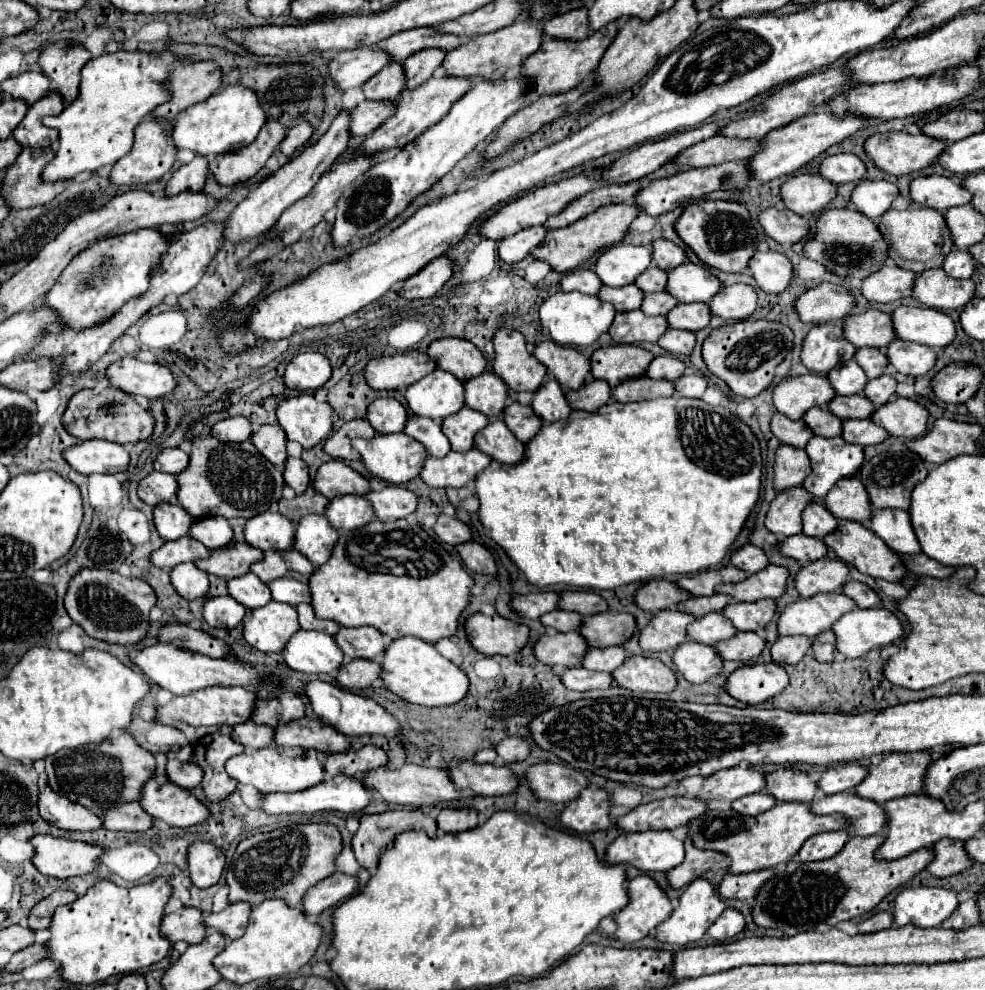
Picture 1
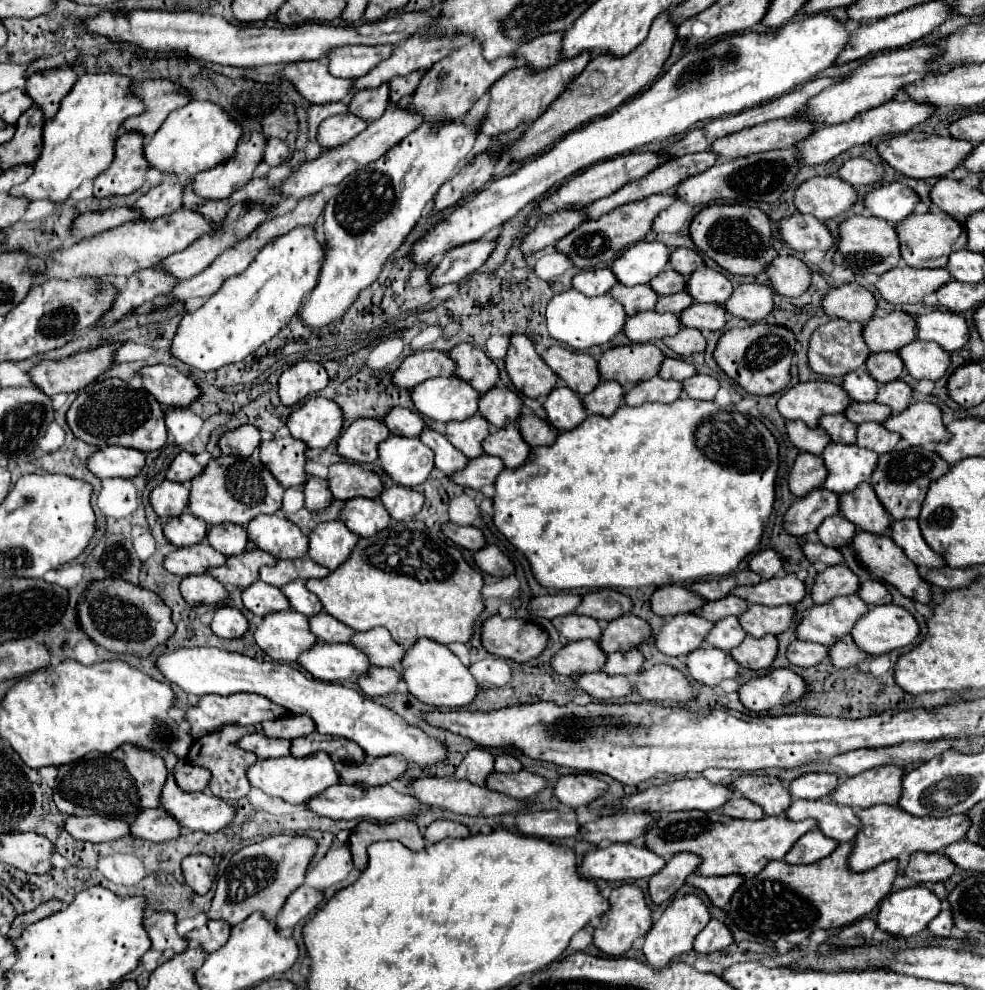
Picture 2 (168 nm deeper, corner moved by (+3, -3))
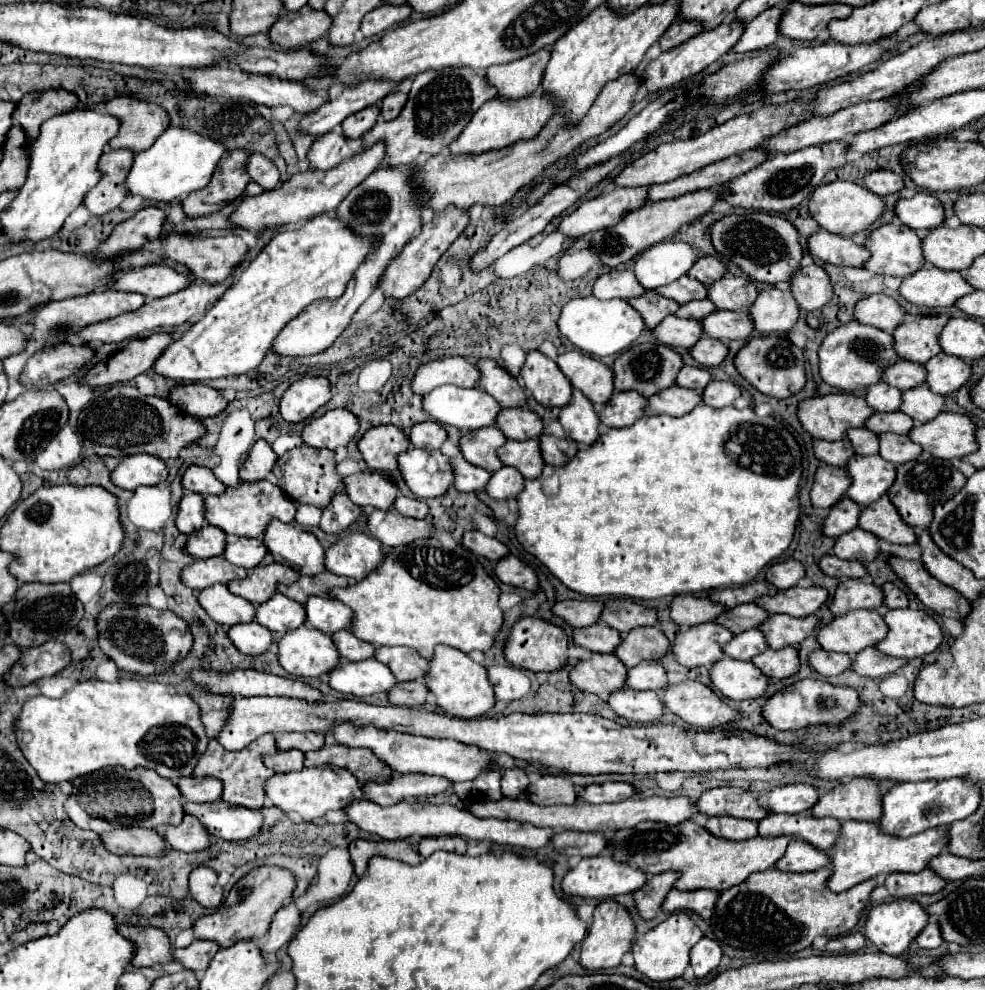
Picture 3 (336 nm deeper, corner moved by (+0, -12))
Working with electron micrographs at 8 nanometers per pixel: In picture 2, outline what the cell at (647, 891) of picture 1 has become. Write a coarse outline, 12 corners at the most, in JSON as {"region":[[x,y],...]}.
{"region":[[621,885],[593,931],[609,957],[631,949],[651,929],[643,891]]}

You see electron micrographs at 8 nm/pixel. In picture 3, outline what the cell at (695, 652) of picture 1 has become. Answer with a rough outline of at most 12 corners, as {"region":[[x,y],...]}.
{"region":[[722,658],[710,668],[726,698],[764,694],[768,678],[752,664]]}

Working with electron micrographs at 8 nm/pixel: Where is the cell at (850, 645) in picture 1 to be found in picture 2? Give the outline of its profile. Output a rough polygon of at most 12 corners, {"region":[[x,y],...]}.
{"region":[[895,603],[871,607],[851,631],[871,655],[911,645],[921,629]]}

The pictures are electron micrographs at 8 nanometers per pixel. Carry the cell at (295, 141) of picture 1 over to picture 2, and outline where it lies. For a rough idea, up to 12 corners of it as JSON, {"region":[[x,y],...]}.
{"region":[[281,139],[267,141],[263,161],[279,165],[287,161],[289,149]]}

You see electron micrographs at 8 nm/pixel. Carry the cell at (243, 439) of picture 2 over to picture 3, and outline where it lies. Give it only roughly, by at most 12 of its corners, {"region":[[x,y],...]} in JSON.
{"region":[[256,440],[240,466],[240,480],[262,480],[276,458],[266,440]]}

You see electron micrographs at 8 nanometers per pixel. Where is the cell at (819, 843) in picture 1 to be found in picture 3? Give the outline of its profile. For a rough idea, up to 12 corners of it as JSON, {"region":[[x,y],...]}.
{"region":[[794,838],[776,868],[814,872],[832,862],[828,852]]}

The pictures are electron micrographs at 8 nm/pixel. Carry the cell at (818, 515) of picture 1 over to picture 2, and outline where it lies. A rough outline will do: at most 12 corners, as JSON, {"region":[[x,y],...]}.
{"region":[[841,515],[817,529],[821,543],[835,549],[853,541],[857,527]]}

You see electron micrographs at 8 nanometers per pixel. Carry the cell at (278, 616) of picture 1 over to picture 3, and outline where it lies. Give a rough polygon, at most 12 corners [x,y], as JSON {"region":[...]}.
{"region":[[302,624],[276,640],[280,666],[318,678],[340,662],[330,636]]}

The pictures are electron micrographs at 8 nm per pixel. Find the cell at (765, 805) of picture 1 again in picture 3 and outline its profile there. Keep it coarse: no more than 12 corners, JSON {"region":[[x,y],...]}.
{"region":[[710,816],[706,830],[728,840],[758,836],[758,822]]}

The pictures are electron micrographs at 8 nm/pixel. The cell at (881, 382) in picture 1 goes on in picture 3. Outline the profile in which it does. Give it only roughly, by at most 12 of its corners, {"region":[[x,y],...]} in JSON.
{"region":[[926,386],[902,392],[900,412],[914,424],[932,420],[944,396]]}

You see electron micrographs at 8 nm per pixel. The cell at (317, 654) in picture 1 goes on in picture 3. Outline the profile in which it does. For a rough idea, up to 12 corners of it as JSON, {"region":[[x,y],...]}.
{"region":[[368,658],[340,662],[328,684],[362,698],[388,692],[396,678]]}

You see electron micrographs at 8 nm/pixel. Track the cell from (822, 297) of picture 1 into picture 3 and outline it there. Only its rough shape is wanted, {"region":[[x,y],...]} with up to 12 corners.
{"region":[[884,294],[856,302],[854,320],[890,332],[904,310]]}

